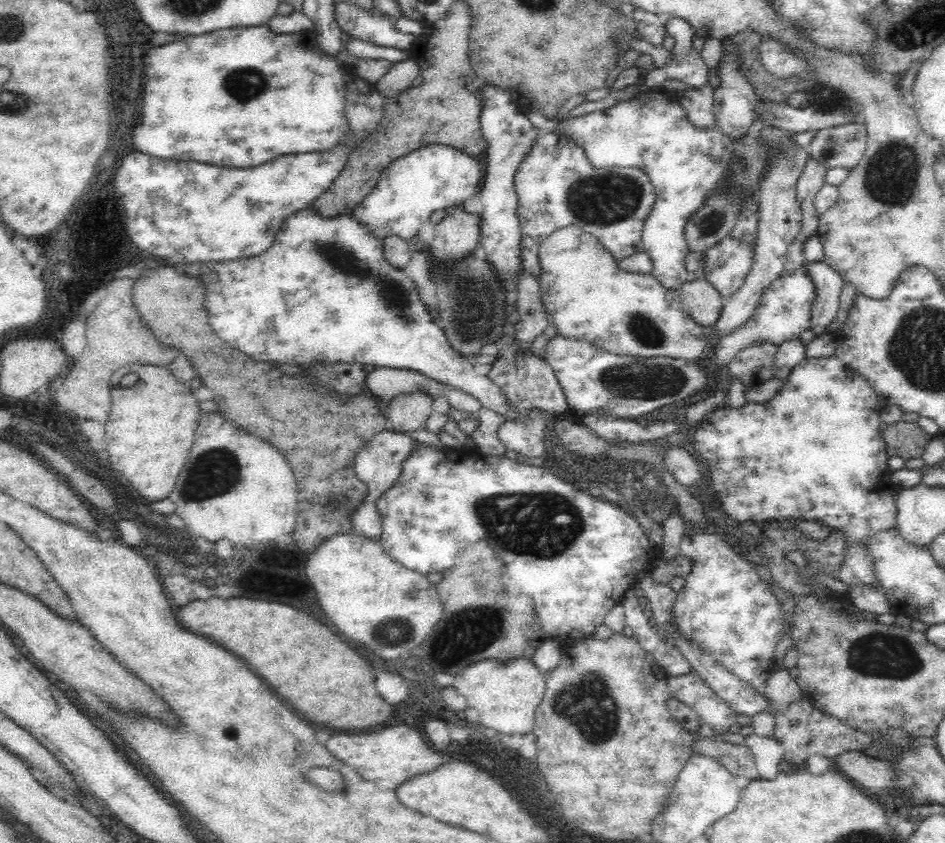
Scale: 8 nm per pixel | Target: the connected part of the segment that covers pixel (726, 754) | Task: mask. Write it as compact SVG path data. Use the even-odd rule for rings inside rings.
M702 738L692 742L692 756L702 754L710 756L712 760L718 760L722 766L726 766L736 778L748 778L748 780L758 780L760 772L756 770L754 754L748 750L748 746L738 746L730 742L722 742L720 738L708 740Z

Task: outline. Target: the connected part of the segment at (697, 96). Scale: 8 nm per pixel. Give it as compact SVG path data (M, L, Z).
M710 80L702 86L702 88L690 88L686 90L682 96L678 96L678 102L682 104L688 122L694 128L700 130L708 130L716 126L712 108L714 108L714 86L710 84Z

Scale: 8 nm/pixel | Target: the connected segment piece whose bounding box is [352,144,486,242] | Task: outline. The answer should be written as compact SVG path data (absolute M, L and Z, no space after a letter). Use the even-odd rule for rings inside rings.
M430 144L388 164L370 196L354 208L352 218L366 224L368 232L382 240L386 236L400 236L410 242L420 234L422 224L428 222L434 212L462 206L472 194L480 192L484 176L482 156L468 156L450 146Z

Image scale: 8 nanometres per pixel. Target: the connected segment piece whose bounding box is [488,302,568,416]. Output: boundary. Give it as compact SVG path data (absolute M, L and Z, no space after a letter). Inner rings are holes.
M512 302L510 304L510 328L508 328L508 334L506 338L500 338L496 342L498 350L500 350L500 356L498 360L494 362L492 370L488 372L488 378L498 384L498 388L504 392L504 396L508 398L510 406L524 414L528 412L530 408L540 408L540 410L546 410L550 414L558 414L558 416L564 416L564 412L568 410L568 400L566 400L566 394L564 394L564 388L560 386L558 382L558 376L556 376L556 370L548 364L548 360L542 360L540 356L536 356L534 352L528 352L528 354L522 354L518 352L518 342L514 340L514 326L516 326L516 304Z

